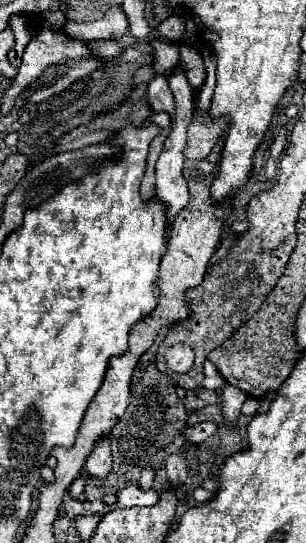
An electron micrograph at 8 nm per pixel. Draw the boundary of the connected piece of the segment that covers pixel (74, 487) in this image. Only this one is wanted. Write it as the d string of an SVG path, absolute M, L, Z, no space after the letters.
M87 472L82 473L69 487L69 493L74 499L78 499L83 493L87 480L89 479Z

